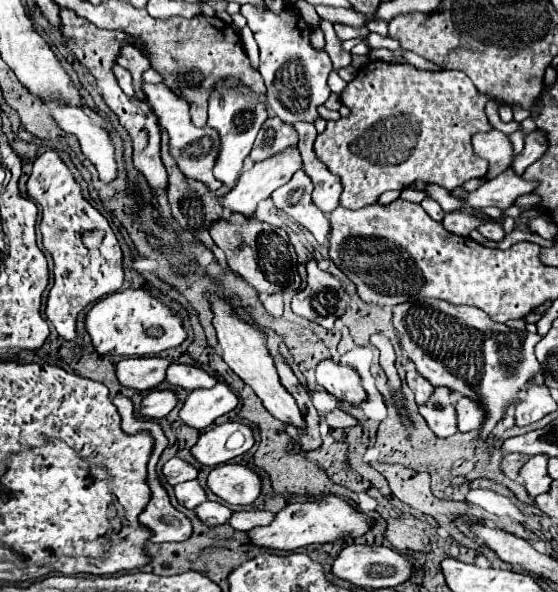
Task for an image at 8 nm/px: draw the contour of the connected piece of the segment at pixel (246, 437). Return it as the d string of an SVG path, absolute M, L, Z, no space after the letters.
M233 420L203 432L191 452L203 466L217 466L247 452L253 442L253 430L247 424Z

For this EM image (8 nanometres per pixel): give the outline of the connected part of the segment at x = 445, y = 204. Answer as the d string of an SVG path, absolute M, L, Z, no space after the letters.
M427 184L425 192L427 197L433 198L433 200L439 202L439 205L445 213L450 213L450 210L458 210L460 208L464 209L465 207L462 200L459 198L453 198L451 190L446 190L438 185Z

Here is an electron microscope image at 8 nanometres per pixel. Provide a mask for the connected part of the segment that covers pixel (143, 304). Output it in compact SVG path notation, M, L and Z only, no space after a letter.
M143 288L121 290L99 300L87 312L85 324L95 350L103 356L153 356L183 344L187 338L183 318Z

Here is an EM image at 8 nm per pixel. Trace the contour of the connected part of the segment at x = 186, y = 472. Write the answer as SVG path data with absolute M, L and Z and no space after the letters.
M171 458L165 466L163 466L163 476L167 478L167 482L171 486L179 484L179 482L187 482L187 480L193 480L197 478L199 474L199 468L191 462L185 462L181 458Z

